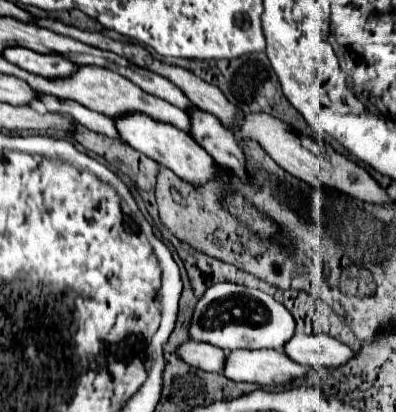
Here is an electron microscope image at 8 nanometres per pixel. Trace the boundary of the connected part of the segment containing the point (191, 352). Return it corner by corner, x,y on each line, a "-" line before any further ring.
192,340
178,346
176,354
180,354
180,360
184,360
186,364
192,364
194,368
200,368
204,372
222,372
224,358
226,358
224,350
212,344
192,342

